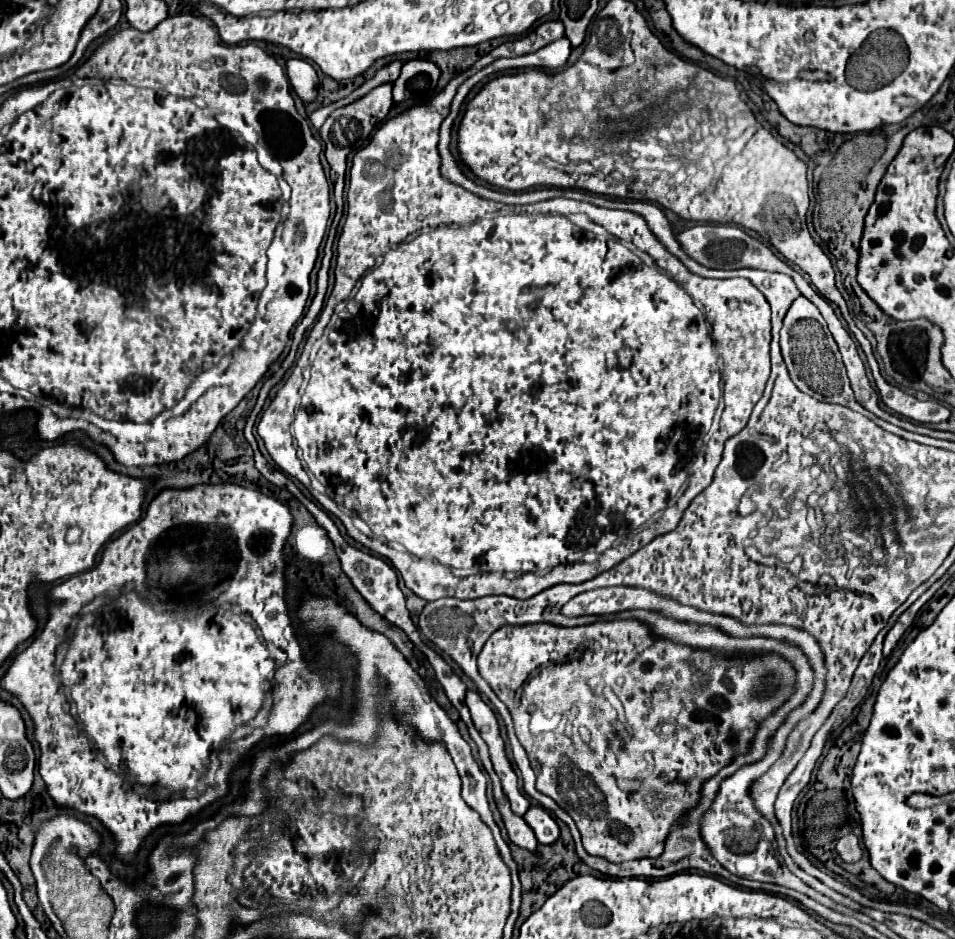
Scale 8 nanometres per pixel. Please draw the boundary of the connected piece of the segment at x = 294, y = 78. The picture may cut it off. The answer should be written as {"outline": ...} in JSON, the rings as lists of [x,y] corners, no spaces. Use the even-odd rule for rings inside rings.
{"outline":[[[288,59],[286,75],[290,79],[290,85],[304,103],[314,101],[318,89],[318,75],[310,63],[306,63],[304,59]]]}

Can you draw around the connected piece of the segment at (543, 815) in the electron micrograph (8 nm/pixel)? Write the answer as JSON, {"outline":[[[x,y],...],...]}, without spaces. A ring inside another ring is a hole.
{"outline":[[[530,807],[526,811],[526,815],[524,815],[524,821],[536,833],[538,843],[552,845],[552,843],[556,843],[560,839],[560,827],[558,827],[558,823],[542,807]]]}

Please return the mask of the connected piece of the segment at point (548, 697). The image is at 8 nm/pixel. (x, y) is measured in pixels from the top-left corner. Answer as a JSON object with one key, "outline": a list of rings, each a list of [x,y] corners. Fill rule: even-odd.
{"outline":[[[602,621],[602,623],[570,627],[570,629],[560,629],[548,623],[504,625],[494,635],[490,635],[490,639],[486,641],[484,649],[478,655],[478,671],[482,673],[486,683],[492,687],[492,691],[498,695],[498,699],[508,707],[514,719],[516,735],[522,747],[526,749],[530,765],[536,773],[536,789],[552,797],[574,819],[582,835],[584,849],[590,855],[604,857],[612,863],[632,861],[642,857],[658,857],[662,853],[664,839],[678,825],[680,815],[698,803],[702,783],[710,779],[714,773],[718,773],[726,763],[730,763],[734,755],[746,753],[758,721],[764,719],[768,713],[772,713],[776,707],[780,707],[788,699],[790,691],[788,689],[782,691],[778,683],[782,669],[790,669],[790,665],[776,655],[754,657],[754,659],[746,659],[746,657],[722,659],[722,657],[712,657],[710,653],[704,653],[704,651],[694,651],[690,647],[674,645],[670,641],[660,641],[652,637],[646,625],[638,621]],[[580,727],[588,727],[588,741],[580,737]]]}

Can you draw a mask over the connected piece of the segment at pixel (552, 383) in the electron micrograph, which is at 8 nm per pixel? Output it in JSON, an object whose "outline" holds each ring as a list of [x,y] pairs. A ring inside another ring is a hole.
{"outline":[[[484,55],[484,57],[482,57],[482,59],[478,59],[478,61],[476,61],[476,63],[474,63],[474,65],[472,65],[472,67],[470,67],[470,69],[466,69],[466,71],[464,71],[464,73],[460,73],[460,75],[456,75],[456,77],[454,77],[454,79],[452,79],[452,81],[450,81],[450,83],[448,83],[448,85],[446,85],[446,87],[444,87],[444,89],[442,89],[442,91],[440,91],[440,93],[438,93],[438,95],[436,95],[436,97],[432,97],[432,99],[430,99],[430,101],[426,101],[426,103],[418,103],[418,105],[412,105],[412,107],[408,107],[408,109],[406,109],[406,111],[402,111],[402,113],[398,113],[398,115],[396,115],[396,117],[392,117],[392,119],[388,119],[388,121],[384,121],[384,123],[382,123],[382,125],[380,125],[380,127],[378,127],[378,129],[376,129],[376,133],[374,133],[374,135],[372,135],[372,139],[370,139],[370,143],[368,143],[368,145],[366,145],[366,147],[364,147],[364,149],[360,149],[360,151],[358,151],[358,153],[356,153],[356,155],[354,155],[354,159],[352,159],[352,169],[350,169],[350,185],[348,185],[348,215],[346,215],[346,223],[344,223],[344,229],[342,229],[342,235],[340,235],[340,239],[338,239],[338,259],[336,259],[336,268],[335,268],[335,284],[334,284],[334,288],[333,288],[333,291],[332,291],[332,293],[331,293],[331,295],[330,295],[330,297],[328,297],[328,300],[327,300],[327,301],[326,301],[326,305],[324,305],[324,309],[322,309],[322,313],[320,313],[320,315],[318,315],[318,321],[316,321],[316,325],[314,325],[314,327],[312,327],[312,328],[311,328],[311,330],[310,330],[310,332],[309,332],[309,334],[308,334],[308,337],[307,337],[307,338],[306,338],[306,339],[307,339],[307,340],[306,340],[306,341],[305,341],[305,344],[306,344],[306,347],[304,347],[304,353],[302,353],[302,355],[300,355],[300,359],[298,359],[298,361],[296,361],[296,363],[294,363],[294,367],[292,367],[292,373],[290,373],[290,377],[288,377],[288,379],[286,379],[286,381],[284,381],[284,385],[282,385],[282,387],[280,387],[280,389],[278,389],[278,393],[276,393],[276,397],[274,397],[274,399],[272,399],[272,403],[270,403],[270,405],[268,405],[268,409],[266,409],[266,411],[264,411],[264,413],[262,413],[262,417],[260,417],[260,423],[258,423],[258,427],[256,427],[256,429],[258,429],[258,435],[260,435],[260,437],[262,437],[262,441],[264,441],[264,445],[266,445],[266,449],[268,449],[268,453],[270,453],[270,457],[272,457],[272,459],[274,459],[274,463],[276,463],[276,465],[278,465],[278,467],[280,467],[280,469],[282,469],[282,471],[284,471],[284,473],[286,473],[286,475],[290,475],[290,477],[294,477],[294,479],[298,479],[298,481],[300,481],[300,483],[302,483],[302,485],[304,485],[304,487],[306,487],[306,489],[308,489],[308,491],[309,491],[309,492],[310,492],[310,493],[312,493],[312,495],[313,495],[313,497],[314,497],[314,498],[315,498],[315,500],[316,500],[316,501],[317,501],[317,502],[318,502],[318,503],[320,503],[320,505],[321,505],[321,506],[322,506],[322,508],[323,508],[323,509],[324,509],[324,510],[325,510],[325,511],[328,511],[328,513],[332,513],[332,515],[336,515],[336,517],[338,517],[338,519],[340,519],[340,521],[342,521],[342,523],[344,523],[344,527],[346,527],[346,531],[348,531],[348,535],[350,535],[350,537],[352,537],[352,539],[354,539],[354,541],[356,541],[356,543],[360,543],[360,545],[362,545],[362,547],[366,547],[366,549],[368,549],[368,551],[372,551],[372,553],[374,553],[374,555],[378,555],[378,557],[384,557],[384,559],[388,559],[388,561],[390,561],[390,563],[392,563],[392,567],[394,567],[394,569],[396,569],[396,571],[398,571],[398,573],[400,573],[400,575],[402,575],[402,579],[404,579],[404,583],[406,583],[406,587],[408,587],[408,589],[412,589],[412,591],[414,591],[414,593],[416,593],[416,595],[418,595],[418,597],[422,597],[422,599],[426,599],[426,601],[436,601],[436,599],[440,599],[440,597],[458,597],[458,599],[476,599],[476,597],[484,597],[484,595],[508,595],[508,597],[516,597],[516,599],[530,599],[530,597],[534,597],[534,595],[536,595],[536,593],[540,593],[540,591],[544,591],[544,589],[548,589],[548,587],[552,587],[552,585],[556,585],[556,583],[582,583],[582,581],[588,581],[588,579],[594,579],[594,577],[596,577],[596,575],[600,575],[600,573],[604,573],[604,571],[608,571],[608,565],[612,565],[612,561],[616,561],[616,563],[620,563],[620,561],[622,561],[622,559],[626,559],[626,557],[628,557],[628,555],[632,555],[632,553],[634,553],[634,551],[638,551],[638,549],[640,549],[640,547],[644,547],[644,545],[646,545],[646,543],[650,543],[650,541],[652,541],[652,539],[654,539],[654,537],[658,537],[658,535],[664,535],[664,533],[668,533],[668,531],[672,531],[672,529],[676,529],[676,525],[678,525],[678,521],[680,521],[680,517],[682,517],[682,513],[684,513],[684,509],[686,509],[686,507],[688,507],[688,505],[690,505],[690,503],[692,503],[692,499],[694,499],[694,497],[696,497],[696,495],[698,495],[698,493],[702,493],[702,491],[704,491],[704,489],[706,489],[706,487],[708,487],[708,485],[710,485],[710,483],[712,483],[712,475],[714,475],[714,471],[716,471],[716,467],[718,467],[718,463],[720,463],[720,459],[722,459],[722,449],[724,449],[724,441],[726,441],[726,439],[728,439],[728,437],[732,437],[732,435],[736,435],[736,433],[738,433],[738,431],[742,431],[742,429],[744,429],[744,427],[746,427],[746,423],[748,423],[748,417],[750,417],[750,413],[752,413],[752,409],[754,409],[754,405],[756,405],[756,401],[758,401],[758,399],[760,399],[760,397],[762,397],[762,393],[764,393],[764,385],[766,385],[766,381],[768,381],[768,375],[770,375],[770,372],[771,372],[771,359],[770,359],[770,342],[771,342],[771,338],[772,338],[772,337],[771,337],[771,309],[770,309],[770,305],[768,305],[768,301],[766,301],[766,297],[764,297],[764,295],[762,295],[762,293],[760,293],[760,291],[758,291],[758,289],[756,289],[756,287],[754,287],[754,285],[752,285],[752,283],[750,283],[750,281],[748,281],[748,279],[704,279],[704,277],[696,277],[696,275],[694,275],[694,273],[688,273],[688,269],[684,269],[684,265],[680,265],[680,261],[676,261],[676,257],[672,257],[672,255],[670,255],[670,253],[664,253],[664,245],[660,245],[660,241],[656,241],[656,237],[654,237],[654,235],[652,235],[652,233],[650,233],[650,229],[648,229],[648,225],[646,225],[646,221],[644,221],[644,219],[642,219],[642,217],[640,217],[640,215],[636,215],[636,213],[630,213],[630,211],[612,211],[612,209],[604,209],[604,207],[596,207],[596,205],[590,205],[590,203],[584,203],[584,201],[572,201],[572,199],[552,199],[552,201],[542,201],[542,203],[536,203],[536,205],[522,205],[522,207],[514,207],[514,205],[500,205],[500,203],[494,203],[494,201],[484,201],[484,199],[480,199],[480,197],[476,197],[476,195],[472,195],[472,193],[468,193],[468,191],[466,191],[466,189],[460,189],[460,187],[456,187],[456,185],[452,185],[452,183],[448,183],[448,181],[444,181],[444,179],[442,179],[442,177],[440,177],[440,155],[438,155],[438,149],[436,149],[436,145],[438,145],[438,127],[440,127],[440,121],[442,121],[442,119],[444,119],[444,117],[446,117],[446,115],[448,115],[448,109],[450,109],[450,101],[452,101],[452,97],[454,97],[454,93],[456,93],[456,89],[458,89],[458,87],[460,87],[460,83],[462,83],[462,81],[466,81],[466,79],[468,79],[468,77],[470,77],[470,75],[474,75],[474,73],[476,73],[476,71],[480,71],[480,69],[482,69],[482,67],[484,67],[484,65],[488,65],[488,63],[490,63],[490,61],[492,61],[492,59],[490,59],[490,55]],[[494,209],[496,209],[496,213],[558,213],[558,215],[496,215],[496,217],[494,217]],[[420,229],[432,229],[432,231],[430,231],[430,233],[424,233],[424,235],[418,235],[418,237],[416,237],[416,239],[412,239],[412,241],[408,241],[408,243],[404,243],[404,245],[398,245],[398,243],[402,243],[402,241],[404,241],[404,239],[406,239],[406,237],[408,237],[408,235],[412,235],[412,233],[416,233],[416,231],[420,231]],[[624,241],[630,241],[630,243],[632,243],[632,245],[636,245],[636,249],[637,249],[637,250],[639,250],[639,249],[640,249],[640,250],[639,250],[639,251],[641,251],[641,252],[643,252],[643,251],[644,251],[644,253],[648,253],[648,255],[650,255],[650,257],[652,257],[652,259],[654,259],[654,264],[653,264],[653,265],[652,265],[652,267],[650,267],[650,265],[646,265],[646,263],[644,263],[644,261],[642,261],[642,259],[640,259],[640,257],[638,257],[638,256],[637,256],[637,255],[636,255],[636,254],[635,254],[635,253],[634,253],[634,252],[632,252],[632,251],[631,251],[631,250],[630,250],[630,249],[628,249],[628,247],[624,247]],[[380,255],[384,255],[384,261],[382,261],[382,265],[378,265],[378,267],[374,267],[374,263],[376,263],[376,259],[378,259],[378,257],[380,257]],[[361,277],[362,277],[362,287],[360,287],[360,291],[358,291],[358,293],[356,293],[356,295],[354,295],[354,297],[352,297],[352,299],[349,299],[349,295],[350,295],[350,293],[351,293],[351,291],[352,291],[352,290],[353,290],[353,288],[354,288],[354,287],[355,287],[355,285],[356,285],[356,283],[357,283],[357,281],[358,281],[358,280],[359,280],[359,279],[361,279]],[[342,302],[344,302],[344,303],[345,303],[345,305],[346,305],[346,307],[345,307],[345,309],[344,309],[344,310],[342,310],[342,311],[340,311],[340,312],[339,312],[339,313],[338,313],[338,314],[336,314],[336,313],[335,313],[335,312],[334,312],[334,311],[335,311],[335,308],[336,308],[336,305],[338,305],[338,303],[342,303]],[[332,317],[336,317],[336,321],[334,321],[334,325],[332,325],[332,327],[329,327],[329,321],[331,321],[331,318],[332,318]],[[686,477],[688,477],[688,487],[686,487],[686,491],[684,491],[684,493],[682,493],[682,497],[680,497],[680,499],[678,499],[678,501],[676,501],[676,505],[674,505],[674,507],[668,507],[668,509],[666,509],[666,511],[664,511],[664,513],[662,513],[662,517],[660,517],[660,519],[658,519],[658,521],[656,521],[656,523],[654,523],[654,525],[650,525],[650,527],[646,527],[646,529],[642,529],[642,531],[640,531],[640,533],[638,533],[638,535],[636,535],[636,533],[634,533],[634,535],[626,535],[626,533],[628,533],[628,531],[634,531],[634,529],[638,529],[638,527],[642,527],[642,525],[644,525],[644,523],[646,523],[646,521],[648,521],[648,519],[650,519],[650,517],[652,517],[652,515],[654,515],[654,513],[658,513],[658,511],[662,511],[662,509],[664,509],[664,507],[666,507],[666,503],[668,503],[668,499],[670,499],[670,497],[672,497],[672,495],[676,495],[676,493],[678,493],[678,489],[680,489],[680,487],[682,487],[682,483],[684,483],[684,481],[686,481]],[[622,535],[626,535],[626,537],[624,537],[624,541],[622,541],[622,543],[620,543],[620,545],[616,545],[616,553],[604,553],[604,557],[600,557],[600,561],[596,561],[596,565],[580,565],[580,561],[582,561],[582,555],[586,555],[586,553],[596,553],[596,549],[610,549],[610,547],[612,547],[612,545],[614,545],[614,543],[616,543],[616,541],[618,541],[618,539],[620,539],[620,537],[622,537]]]}

